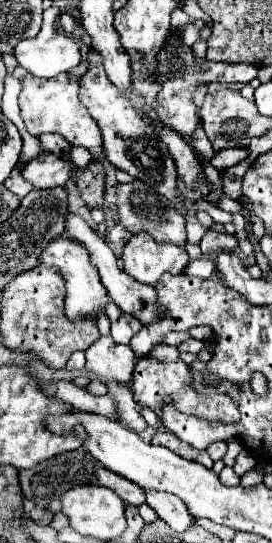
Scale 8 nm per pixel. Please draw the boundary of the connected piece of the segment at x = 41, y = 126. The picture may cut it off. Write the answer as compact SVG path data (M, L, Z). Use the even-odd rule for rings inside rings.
M27 74L21 78L21 94L19 94L19 106L21 106L21 116L25 120L27 132L31 136L39 136L43 132L57 132L65 140L69 140L73 146L83 146L83 148L95 148L101 146L101 130L97 122L89 112L81 106L79 100L79 88L81 88L81 78L73 74L59 74L55 78L41 80L33 74Z

